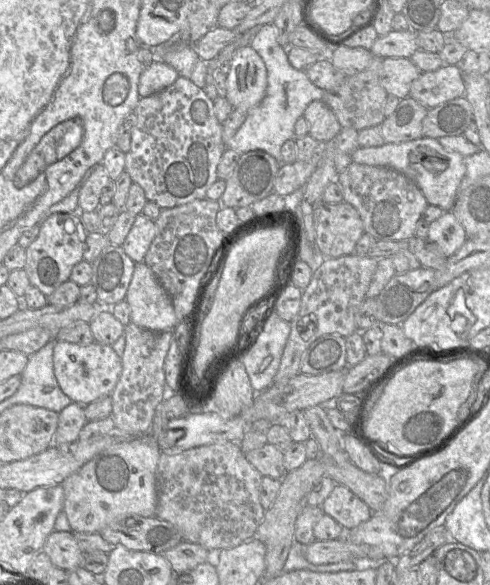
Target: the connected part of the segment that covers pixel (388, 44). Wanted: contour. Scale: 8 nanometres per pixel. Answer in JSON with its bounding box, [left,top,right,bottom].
[370,30,419,58]

